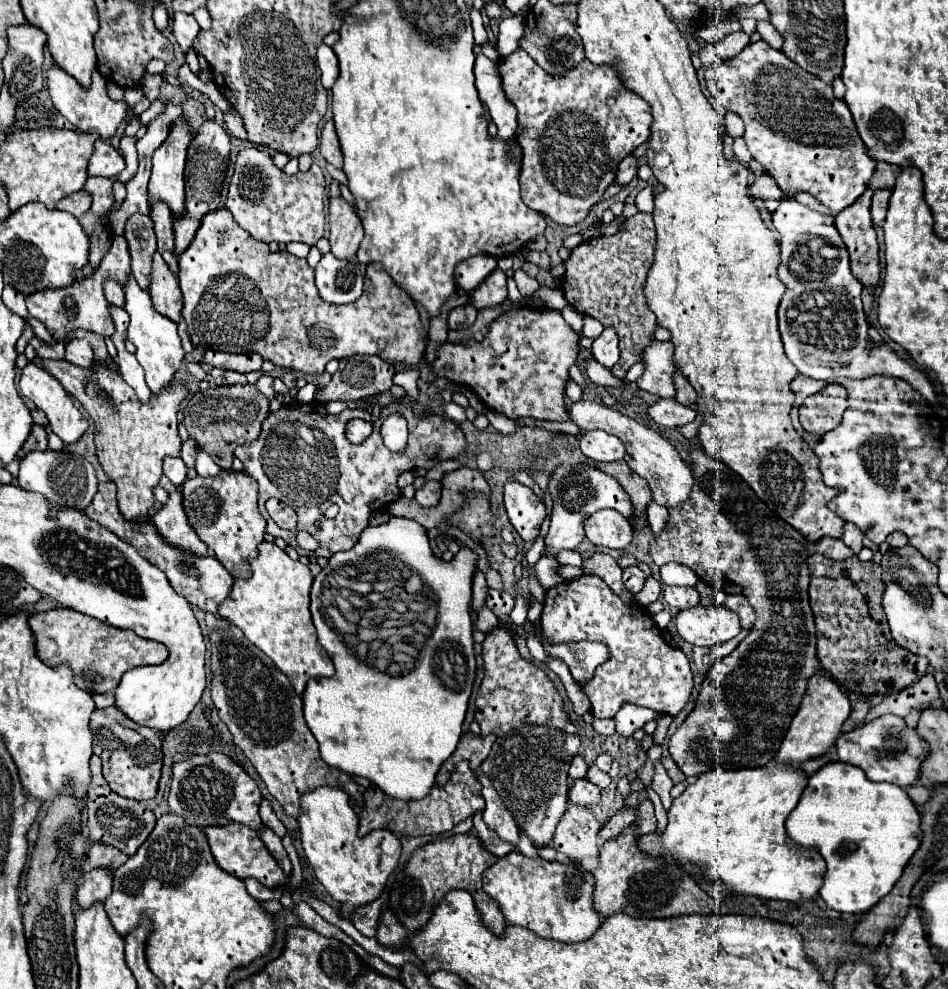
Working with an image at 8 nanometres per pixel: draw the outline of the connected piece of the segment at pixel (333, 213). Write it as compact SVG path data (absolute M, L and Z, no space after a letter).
M342 197L330 199L330 251L338 259L352 259L364 237L360 217Z

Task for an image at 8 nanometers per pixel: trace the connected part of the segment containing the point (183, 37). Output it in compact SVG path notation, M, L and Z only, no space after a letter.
M174 13L172 27L174 27L174 37L176 37L178 45L182 47L182 53L186 53L192 47L192 41L196 39L200 25L188 13Z

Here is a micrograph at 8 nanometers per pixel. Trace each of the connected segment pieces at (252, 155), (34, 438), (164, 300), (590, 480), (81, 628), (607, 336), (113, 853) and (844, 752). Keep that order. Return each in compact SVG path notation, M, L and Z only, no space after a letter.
M260 147L242 149L236 157L234 175L228 187L226 207L234 219L262 243L300 241L316 245L324 233L324 175L318 165L308 173L286 175L274 165L272 155Z
M42 425L32 427L32 433L30 433L28 441L18 451L18 459L26 457L30 451L48 451L48 439L46 439L46 431L44 431Z
M158 251L154 253L154 263L152 263L150 297L152 297L152 307L158 313L170 317L170 321L174 323L182 319L182 291L178 285L178 277L170 273L166 261L162 261L162 255Z
M578 463L578 465L560 465L554 475L550 477L550 497L552 497L552 517L550 517L550 529L546 535L546 549L542 553L542 557L538 559L538 563L534 565L534 575L538 579L538 583L542 585L542 589L552 589L554 585L562 583L562 575L560 569L562 565L558 563L558 553L566 551L566 549L576 549L582 539L584 539L584 521L596 513L598 509L616 509L620 511L624 517L632 515L632 503L628 499L628 495L622 491L622 487L618 485L618 481L614 481L614 477L586 465L586 463Z
M66 607L36 613L28 619L36 637L36 653L48 665L64 663L74 671L74 681L88 693L112 693L122 675L138 665L158 665L166 661L168 649L162 643L142 639L126 629L116 629L84 613Z
M606 327L606 329L602 331L602 335L594 339L590 351L592 351L592 355L594 355L594 359L596 359L598 363L602 363L604 367L610 369L610 367L618 361L618 357L620 357L618 335L614 333L614 329Z
M92 843L90 851L88 851L88 869L96 869L96 867L120 867L124 861L128 859L126 853L122 853L120 849L106 845L106 843Z
M882 715L872 723L852 729L850 733L842 733L836 741L836 753L840 761L858 765L872 781L888 781L898 787L908 787L914 783L914 779L920 773L920 761L924 757L924 749L926 745L922 745L916 735L912 735L910 745L892 747L892 715L890 717Z

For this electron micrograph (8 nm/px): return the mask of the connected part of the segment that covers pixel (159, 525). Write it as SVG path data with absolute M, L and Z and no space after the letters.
M180 489L170 493L170 501L154 513L152 523L158 529L158 535L170 543L172 547L178 547L182 551L188 551L196 557L208 557L208 547L198 539L194 529L188 525L186 513L182 509L182 495Z

